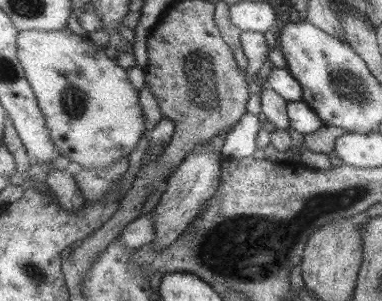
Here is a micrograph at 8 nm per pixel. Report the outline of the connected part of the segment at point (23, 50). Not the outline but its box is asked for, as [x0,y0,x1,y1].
[17,28,147,170]

